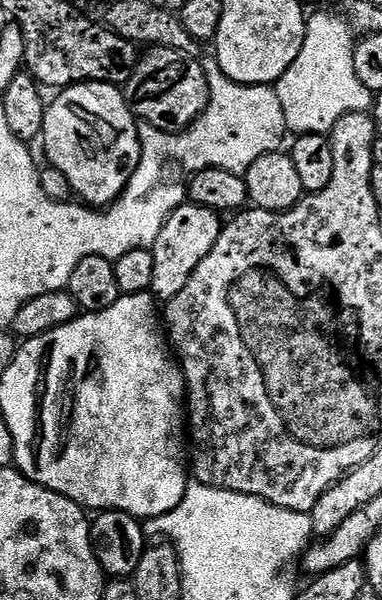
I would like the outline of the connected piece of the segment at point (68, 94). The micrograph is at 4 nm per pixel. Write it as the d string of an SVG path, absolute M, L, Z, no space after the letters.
M93 80L62 89L56 96L59 97L48 103L41 137L43 152L47 155L46 163L52 168L61 170L61 174L69 178L72 193L111 192L110 194L118 194L123 192L125 186L129 186L129 178L133 178L133 173L141 162L140 121L127 105L124 89Z

